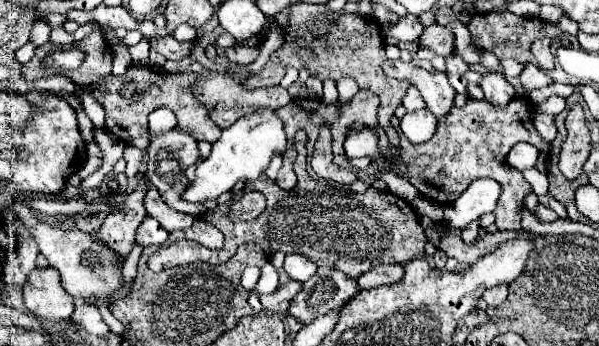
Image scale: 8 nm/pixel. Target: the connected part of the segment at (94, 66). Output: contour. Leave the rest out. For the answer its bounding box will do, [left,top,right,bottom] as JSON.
[64,31,112,85]

